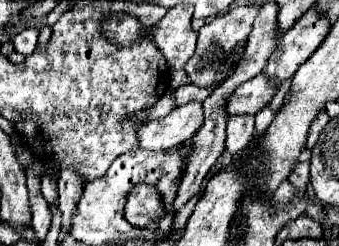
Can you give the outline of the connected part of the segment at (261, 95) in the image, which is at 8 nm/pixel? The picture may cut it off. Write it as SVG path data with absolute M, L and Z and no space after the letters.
M257 74L255 78L243 82L225 102L225 114L255 114L259 108L267 106L275 94L273 82L267 76Z

